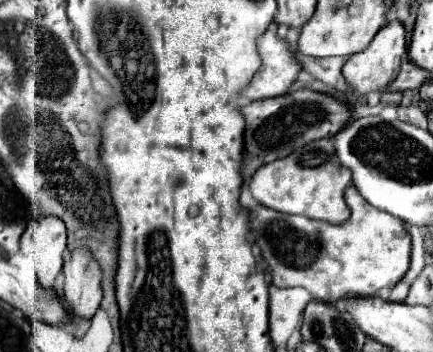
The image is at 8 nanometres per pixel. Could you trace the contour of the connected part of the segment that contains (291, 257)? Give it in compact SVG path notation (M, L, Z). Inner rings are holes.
M354 185L346 189L346 203L352 215L340 225L320 225L320 221L278 213L268 207L250 211L252 233L276 287L304 287L318 301L338 303L348 297L374 297L380 289L398 283L406 275L412 239L404 221L368 205Z

